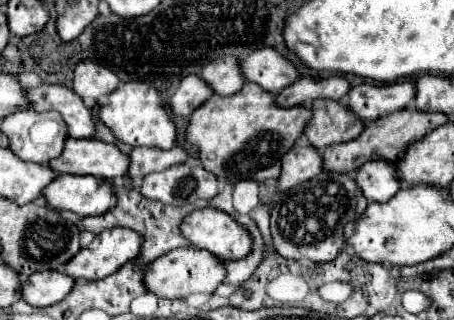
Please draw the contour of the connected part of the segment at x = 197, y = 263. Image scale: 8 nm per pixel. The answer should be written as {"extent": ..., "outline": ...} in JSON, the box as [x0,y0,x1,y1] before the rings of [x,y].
{"extent":[145,246,225,298],"outline":[[[193,246],[177,248],[161,258],[153,260],[145,268],[145,288],[153,292],[157,298],[185,298],[189,294],[213,294],[215,288],[223,282],[225,278],[225,266],[219,262],[213,254],[205,254],[205,250],[197,250]]]}

